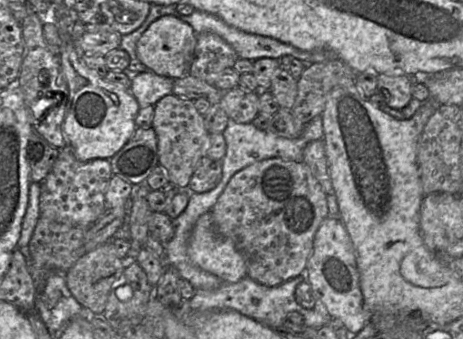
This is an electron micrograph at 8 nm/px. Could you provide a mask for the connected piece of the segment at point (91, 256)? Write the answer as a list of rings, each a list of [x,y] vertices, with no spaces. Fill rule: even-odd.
[[[111,240],[86,252],[64,274],[67,286],[76,300],[97,315],[103,315],[113,283],[119,279],[125,269],[125,261],[119,258]]]

